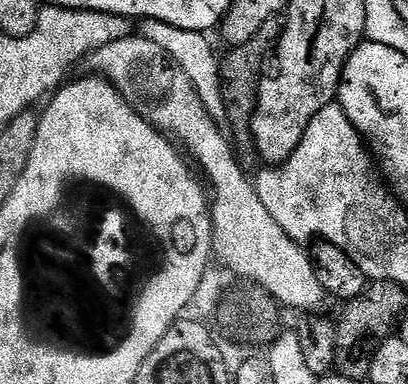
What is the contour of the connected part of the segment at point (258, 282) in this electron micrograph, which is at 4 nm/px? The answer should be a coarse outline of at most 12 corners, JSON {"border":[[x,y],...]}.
{"border":[[139,34],[88,64],[214,183],[214,256],[283,309],[328,300],[314,261],[181,67]]}

